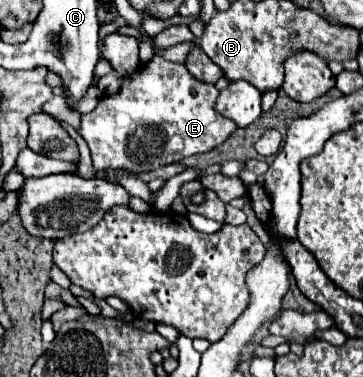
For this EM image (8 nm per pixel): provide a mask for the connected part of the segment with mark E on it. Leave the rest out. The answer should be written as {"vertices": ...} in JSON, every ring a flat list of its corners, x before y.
{"vertices":[[153,57,139,71,123,79,117,95,101,97,91,113,81,115,79,133,89,143,97,171,125,169,131,173,147,173,211,151,237,129,233,121,217,115,217,97,219,91,215,85,197,81,181,63]]}

